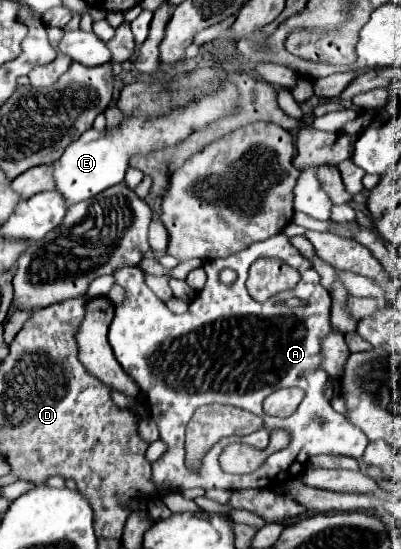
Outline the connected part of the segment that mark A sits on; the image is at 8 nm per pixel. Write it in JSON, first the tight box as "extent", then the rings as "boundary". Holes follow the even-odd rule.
{"extent":[108,232,368,494],"boundary":[[[280,232],[224,260],[206,262],[204,270],[208,274],[206,286],[196,294],[188,312],[182,316],[170,312],[168,306],[144,284],[144,274],[140,268],[120,268],[112,274],[114,284],[124,290],[124,300],[116,308],[108,340],[122,370],[138,384],[140,392],[148,400],[146,408],[150,418],[158,424],[160,440],[168,446],[168,450],[156,462],[152,462],[152,482],[156,482],[164,494],[184,492],[188,488],[268,488],[272,484],[284,484],[296,478],[304,470],[306,462],[316,454],[340,454],[352,456],[356,460],[362,458],[368,438],[364,438],[360,430],[356,430],[342,414],[338,414],[322,394],[328,374],[320,366],[320,340],[330,330],[332,300],[328,290],[322,288],[320,276],[312,262],[290,244],[286,234]],[[258,258],[274,258],[292,266],[300,272],[298,284],[292,290],[274,294],[266,302],[256,302],[246,290],[246,278],[248,268]],[[226,268],[236,272],[232,286],[220,282],[220,272]],[[288,298],[300,298],[306,304],[296,308],[276,304],[278,300]],[[290,386],[302,388],[306,392],[298,410],[288,418],[264,414],[264,398],[278,388]],[[214,402],[232,404],[254,412],[264,420],[264,428],[248,436],[226,436],[218,440],[204,454],[200,468],[190,470],[184,456],[186,424],[198,406]],[[276,428],[290,434],[290,444],[284,450],[268,456],[260,470],[246,476],[222,472],[218,456],[224,446],[232,442],[244,442],[256,448],[266,448],[268,434]]]}

